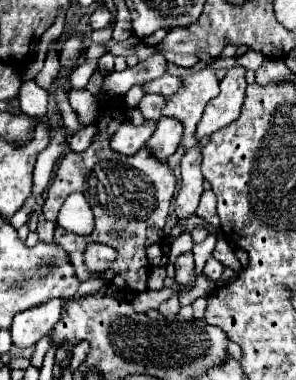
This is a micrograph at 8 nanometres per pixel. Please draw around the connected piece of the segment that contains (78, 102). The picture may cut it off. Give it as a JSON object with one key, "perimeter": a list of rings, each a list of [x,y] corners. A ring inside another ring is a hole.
{"perimeter":[[[70,90],[68,100],[70,100],[70,106],[76,110],[76,114],[84,126],[94,124],[96,116],[98,116],[98,104],[88,90]]]}

